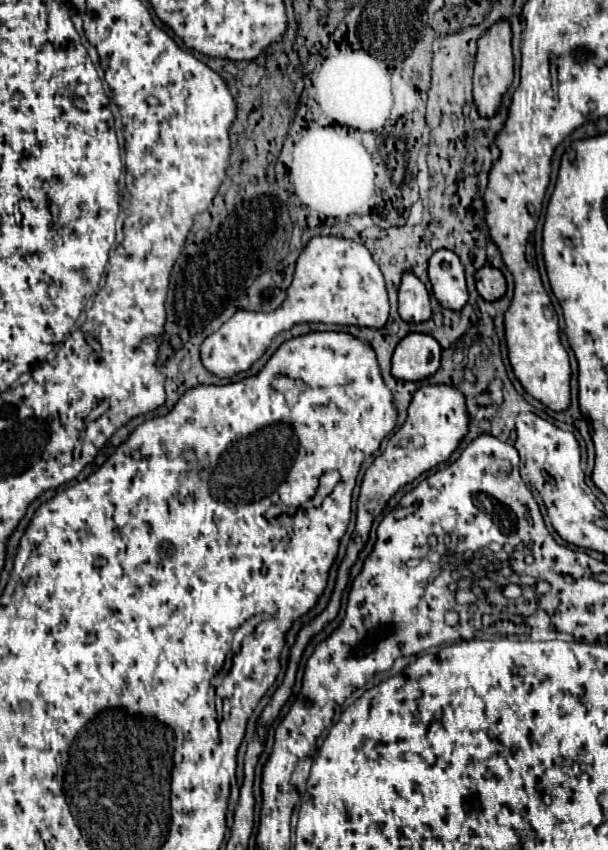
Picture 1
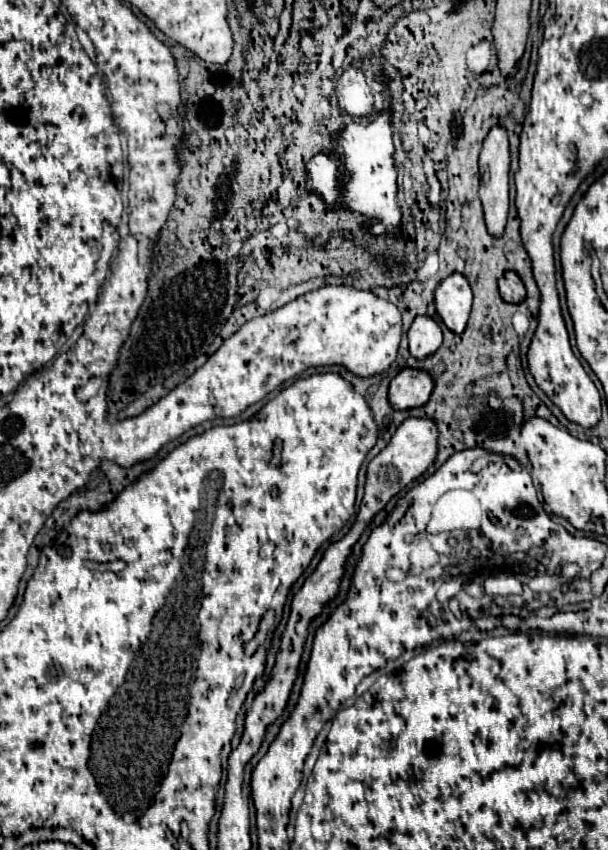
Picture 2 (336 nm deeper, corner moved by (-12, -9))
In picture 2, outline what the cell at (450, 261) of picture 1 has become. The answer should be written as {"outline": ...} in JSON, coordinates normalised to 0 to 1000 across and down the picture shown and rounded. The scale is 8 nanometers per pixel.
{"outline":[[[755,321],[729,328],[715,345],[715,364],[725,378],[752,394],[762,392],[771,368],[775,368],[775,338],[768,328]]]}

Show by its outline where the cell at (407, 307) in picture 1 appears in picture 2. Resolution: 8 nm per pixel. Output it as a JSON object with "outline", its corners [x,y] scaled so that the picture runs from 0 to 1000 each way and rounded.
{"outline":[[[686,373],[669,394],[673,394],[673,413],[683,422],[699,422],[712,418],[729,401],[725,385],[709,373]]]}

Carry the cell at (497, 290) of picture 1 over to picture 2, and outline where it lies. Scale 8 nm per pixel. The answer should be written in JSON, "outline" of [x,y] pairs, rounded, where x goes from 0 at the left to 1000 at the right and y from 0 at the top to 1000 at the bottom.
{"outline":[[[834,319],[821,328],[821,342],[824,342],[827,354],[834,356],[857,356],[863,352],[863,335],[847,319]]]}

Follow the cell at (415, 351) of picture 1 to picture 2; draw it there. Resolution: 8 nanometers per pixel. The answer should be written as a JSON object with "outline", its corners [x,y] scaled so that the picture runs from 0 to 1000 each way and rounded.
{"outline":[[[660,434],[640,451],[640,474],[646,481],[683,481],[706,472],[712,446],[689,434]]]}

